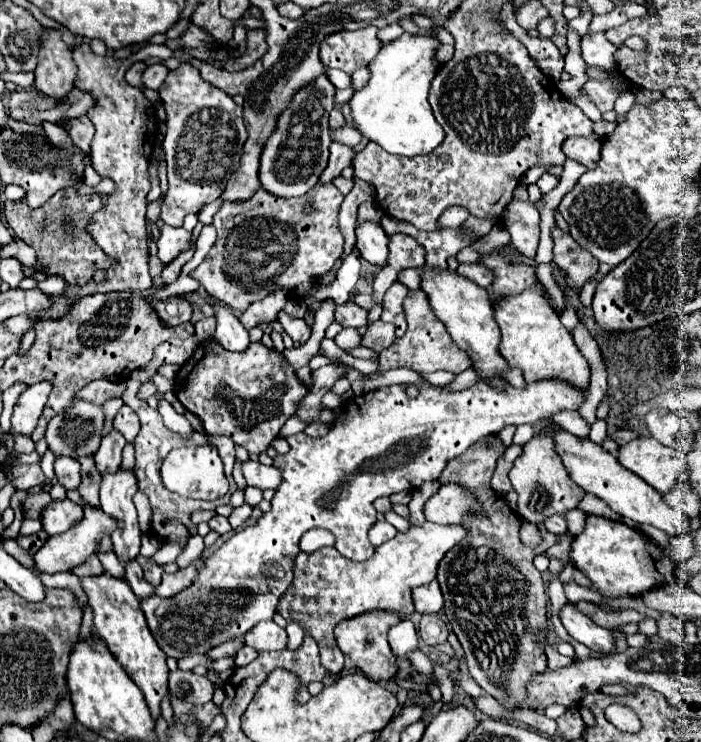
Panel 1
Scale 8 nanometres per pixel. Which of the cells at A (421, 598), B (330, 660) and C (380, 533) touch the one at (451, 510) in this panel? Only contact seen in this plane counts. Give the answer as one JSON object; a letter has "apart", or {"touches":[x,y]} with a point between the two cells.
{"A":"apart","B":{"touches":[442,523]},"C":"apart"}

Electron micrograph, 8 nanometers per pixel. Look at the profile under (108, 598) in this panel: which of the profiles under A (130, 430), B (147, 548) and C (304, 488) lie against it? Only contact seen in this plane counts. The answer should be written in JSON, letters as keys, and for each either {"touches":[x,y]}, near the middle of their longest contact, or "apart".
{"A":"apart","B":"apart","C":{"touches":[150,630]}}

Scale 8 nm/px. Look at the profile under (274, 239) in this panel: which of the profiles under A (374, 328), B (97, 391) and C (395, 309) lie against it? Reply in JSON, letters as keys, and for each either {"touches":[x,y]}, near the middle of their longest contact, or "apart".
{"A":"apart","B":"apart","C":"apart"}

